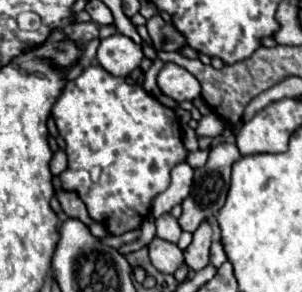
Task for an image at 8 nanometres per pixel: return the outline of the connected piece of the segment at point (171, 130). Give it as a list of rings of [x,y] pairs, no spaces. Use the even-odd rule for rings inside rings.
[[[93,64],[85,68],[77,80],[65,84],[61,96],[53,104],[51,114],[55,118],[59,134],[65,140],[67,152],[67,168],[59,174],[63,190],[77,192],[77,196],[87,206],[91,220],[103,224],[109,238],[121,236],[131,230],[139,230],[143,218],[151,214],[153,198],[169,186],[171,168],[185,162],[187,158],[175,112],[163,106],[151,94],[147,94],[143,86],[127,84],[125,78],[111,76],[107,70]],[[93,166],[101,168],[97,182],[93,182],[89,174]]]

